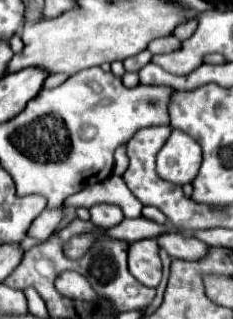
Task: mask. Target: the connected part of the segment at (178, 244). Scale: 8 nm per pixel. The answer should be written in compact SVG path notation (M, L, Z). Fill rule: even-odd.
M167 232L163 236L157 238L159 246L167 250L167 254L171 258L179 258L179 260L201 260L205 256L205 252L211 250L211 246L207 246L205 242L197 240L197 238L189 238L181 232Z

